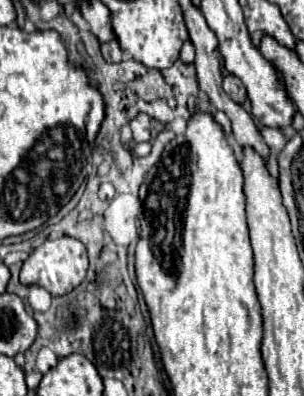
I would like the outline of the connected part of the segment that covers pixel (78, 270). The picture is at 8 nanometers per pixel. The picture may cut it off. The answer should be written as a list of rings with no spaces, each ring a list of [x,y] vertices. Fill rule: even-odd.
[[[73,237],[47,239],[23,263],[21,283],[23,285],[39,285],[39,287],[47,289],[51,295],[65,295],[65,293],[69,293],[81,285],[81,281],[87,275],[87,267],[89,267],[87,249],[81,241],[77,241]]]

